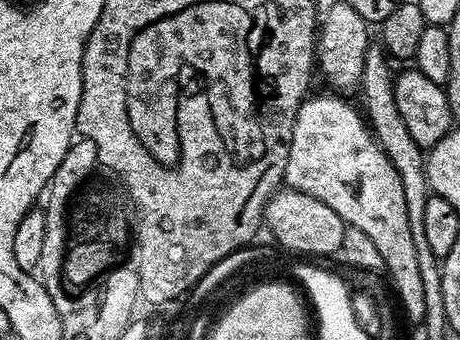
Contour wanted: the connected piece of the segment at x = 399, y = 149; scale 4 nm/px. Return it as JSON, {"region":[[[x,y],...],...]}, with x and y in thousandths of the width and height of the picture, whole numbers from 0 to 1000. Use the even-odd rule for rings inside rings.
{"region":[[[802,124],[796,144],[796,191],[791,224],[783,241],[780,276],[791,276],[789,335],[796,359],[826,418],[826,432],[848,462],[865,521],[874,532],[874,568],[883,576],[883,650],[891,650],[891,697],[913,703],[913,632],[922,632],[926,591],[935,571],[930,524],[926,521],[926,444],[924,435],[891,403],[891,379],[883,379],[883,356],[874,356],[874,332],[865,332],[865,297],[857,285],[857,206],[848,165],[824,124]]]}

